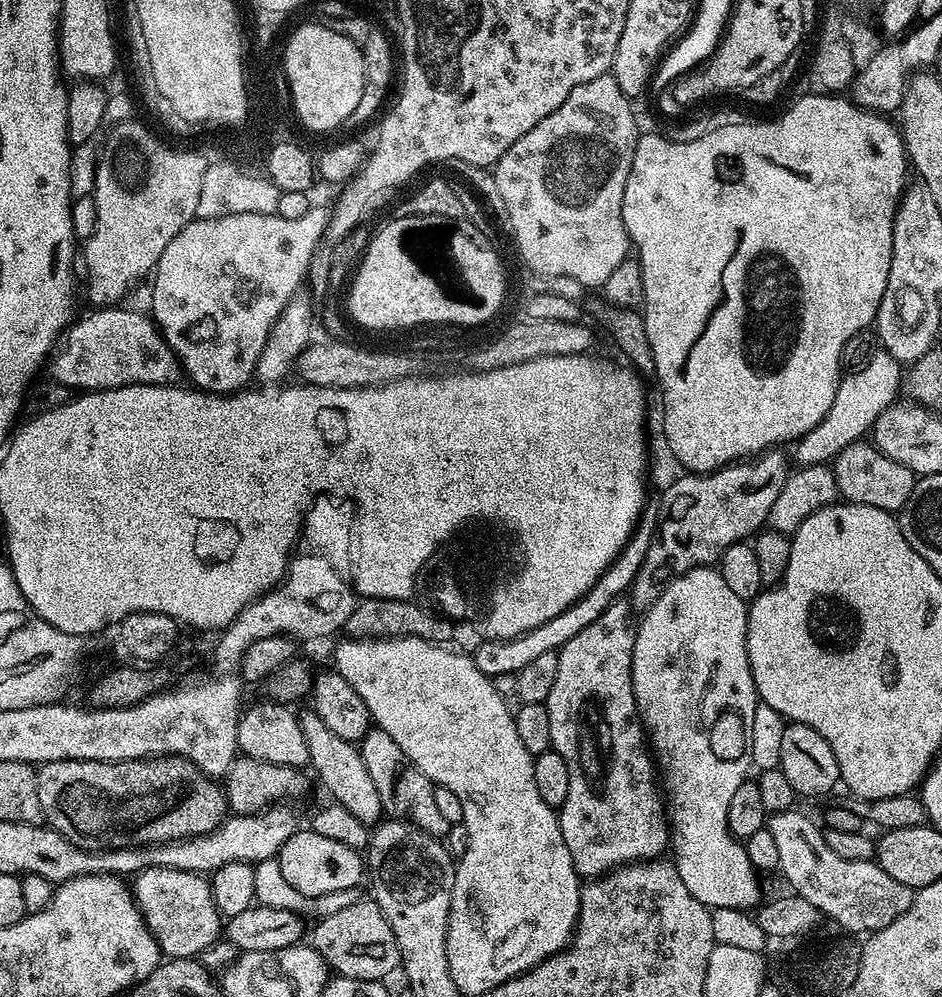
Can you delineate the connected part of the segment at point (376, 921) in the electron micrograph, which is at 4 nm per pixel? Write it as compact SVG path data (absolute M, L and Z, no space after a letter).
M365 898L354 906L343 907L336 914L317 919L314 924L310 928L311 947L328 963L329 969L339 975L359 980L387 981L388 975L400 968L400 951L394 930L390 930L390 922L386 922L375 900Z

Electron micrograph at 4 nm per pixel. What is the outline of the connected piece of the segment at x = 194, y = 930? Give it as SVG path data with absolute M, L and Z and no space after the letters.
M147 868L134 877L134 895L150 934L165 957L173 960L196 958L216 939L221 939L222 917L212 897L207 875L169 868Z

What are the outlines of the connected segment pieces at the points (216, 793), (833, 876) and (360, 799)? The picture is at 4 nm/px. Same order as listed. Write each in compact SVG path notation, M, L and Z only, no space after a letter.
M153 756L147 760L55 760L46 762L36 768L36 781L38 782L38 802L43 819L56 832L60 832L70 842L79 848L89 848L91 852L102 852L106 848L141 848L147 844L165 844L171 840L188 840L191 836L205 836L214 831L219 824L223 824L229 815L228 800L224 796L224 789L213 777L201 772L189 760L181 756Z
M800 810L773 812L767 817L767 830L774 837L778 849L775 863L793 893L810 902L823 917L836 920L837 926L845 928L848 934L880 931L890 926L894 918L910 910L914 889L890 878L875 859L850 862L846 858L838 858L838 854L826 846L821 825L817 821L816 824L810 817L803 816Z
M311 710L299 713L302 726L302 738L306 738L306 754L310 761L310 768L316 771L318 779L324 783L324 788L329 792L331 799L337 804L346 806L354 818L358 818L364 824L375 825L385 815L382 806L382 798L378 798L378 790L366 770L366 762L362 762L359 747L353 741L346 738L338 738L318 718L318 714Z

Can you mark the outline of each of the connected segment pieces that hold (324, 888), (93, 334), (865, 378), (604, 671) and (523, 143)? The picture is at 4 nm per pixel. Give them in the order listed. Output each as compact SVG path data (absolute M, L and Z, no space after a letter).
M298 830L280 847L278 859L282 866L282 878L298 890L298 894L306 897L326 895L336 890L345 890L346 887L354 887L361 883L366 876L366 860L357 849L350 846L342 846L342 842L333 842L331 838L325 838L323 834L314 834L310 830Z
M100 306L89 316L81 315L79 319L64 329L61 337L52 350L50 365L52 364L51 379L65 384L73 390L84 392L101 392L122 386L135 384L171 384L181 379L182 369L180 362L172 352L172 348L164 340L164 335L156 327L156 321L151 315L135 312L125 306Z
M878 348L865 369L858 371L857 374L846 374L841 379L826 418L797 441L795 445L797 463L803 467L813 464L823 465L835 459L846 446L857 443L863 437L861 434L865 435L873 422L895 401L897 397L895 394L899 393L901 384L901 365L883 348Z
M614 603L602 618L590 622L586 630L570 638L570 642L556 653L558 675L554 678L547 703L551 751L562 754L566 770L570 770L570 790L566 802L558 809L558 815L566 850L570 850L574 870L581 878L599 878L626 864L663 857L670 844L666 804L634 698L632 655L636 628L632 615L633 609L627 603Z
M611 74L590 78L590 82L574 86L554 114L546 114L530 134L522 134L494 165L498 191L508 215L507 227L512 227L516 248L535 275L565 275L580 282L585 290L599 289L614 274L614 269L629 259L630 241L622 222L622 194L626 178L630 178L636 142L642 135L641 129L636 129L632 104Z

